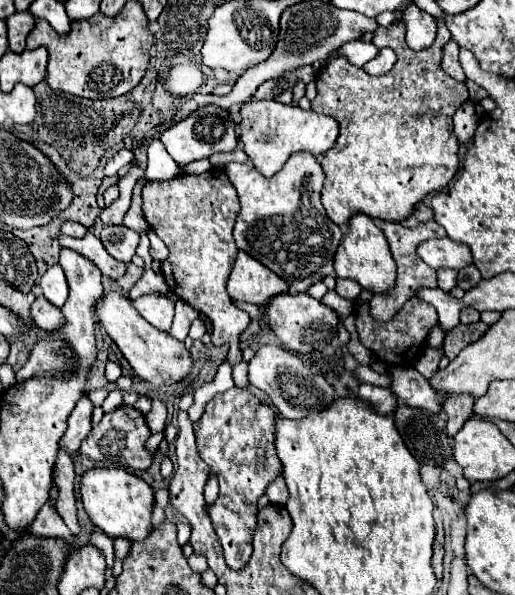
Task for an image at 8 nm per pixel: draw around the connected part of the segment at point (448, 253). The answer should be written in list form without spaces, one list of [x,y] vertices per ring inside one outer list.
[[[449,237],[443,239],[431,239],[431,241],[423,241],[417,247],[417,255],[433,269],[463,269],[467,265],[473,263],[471,253],[467,249],[467,245],[451,241]]]

